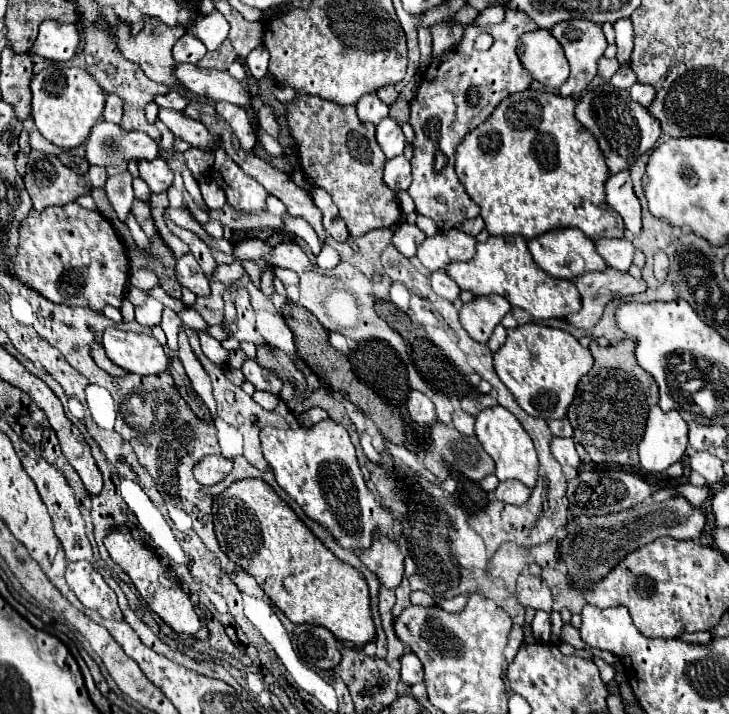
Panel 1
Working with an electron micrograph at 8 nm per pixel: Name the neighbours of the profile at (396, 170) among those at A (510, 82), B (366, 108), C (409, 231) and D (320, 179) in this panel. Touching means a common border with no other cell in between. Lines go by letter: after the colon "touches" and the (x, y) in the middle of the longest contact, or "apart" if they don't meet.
A: touches (411, 174)
B: apart
C: apart
D: touches (383, 180)

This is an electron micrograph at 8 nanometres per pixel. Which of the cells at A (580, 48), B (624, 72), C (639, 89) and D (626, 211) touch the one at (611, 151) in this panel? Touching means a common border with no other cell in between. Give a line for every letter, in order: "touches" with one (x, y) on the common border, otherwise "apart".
A: touches (581, 92)
B: touches (616, 87)
C: touches (636, 101)
D: touches (619, 171)

